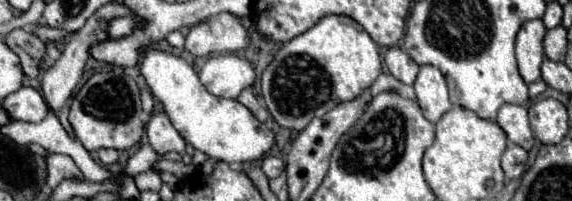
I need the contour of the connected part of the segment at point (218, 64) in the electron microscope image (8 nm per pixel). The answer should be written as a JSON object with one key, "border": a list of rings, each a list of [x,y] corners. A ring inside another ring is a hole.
{"border":[[[236,54],[212,56],[200,70],[204,88],[220,98],[238,98],[238,94],[254,84],[254,68],[246,58]]]}

